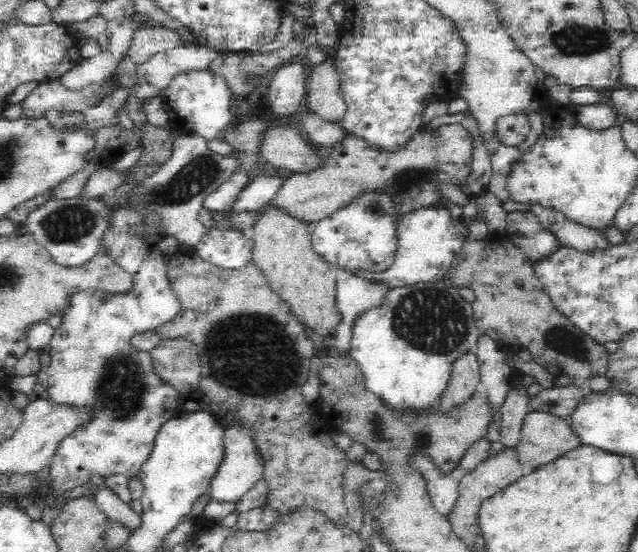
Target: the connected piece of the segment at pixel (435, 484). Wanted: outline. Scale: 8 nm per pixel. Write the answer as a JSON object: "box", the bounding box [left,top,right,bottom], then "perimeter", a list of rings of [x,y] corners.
{"box":[415,457,466,520],"perimeter":[[[417,457],[415,464],[417,464],[417,468],[423,470],[423,474],[427,478],[427,488],[429,488],[429,495],[434,508],[441,517],[448,520],[451,513],[455,511],[458,483],[463,479],[466,471],[456,470],[447,475],[447,477],[440,477],[438,471],[430,463],[426,463],[424,459]]]}

